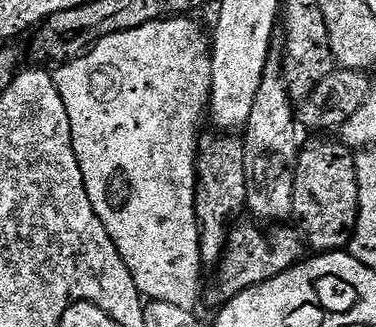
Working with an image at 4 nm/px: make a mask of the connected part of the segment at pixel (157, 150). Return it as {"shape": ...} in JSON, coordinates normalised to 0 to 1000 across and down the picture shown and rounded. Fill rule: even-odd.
{"shape":[[[460,49],[439,55],[420,67],[402,67],[378,86],[356,86],[335,98],[314,98],[295,104],[271,119],[258,141],[247,141],[234,165],[223,165],[207,183],[168,193],[157,205],[160,217],[146,217],[149,266],[165,294],[165,318],[176,318],[176,355],[186,355],[186,404],[191,407],[191,450],[207,477],[207,514],[218,514],[218,550],[229,563],[229,587],[239,599],[239,624],[250,636],[250,648],[261,661],[261,673],[271,673],[271,685],[282,697],[282,709],[293,709],[293,734],[303,734],[303,758],[314,758],[314,783],[324,783],[324,795],[335,807],[335,820],[346,820],[346,844],[356,844],[356,869],[367,881],[367,893],[386,914],[407,924],[439,924],[441,930],[465,930],[471,942],[495,942],[519,951],[521,920],[535,920],[537,875],[532,887],[532,826],[537,829],[537,804],[532,795],[532,725],[527,722],[527,673],[521,670],[521,477],[527,468],[527,437],[537,419],[537,394],[532,398],[532,370],[545,370],[548,339],[556,333],[553,300],[564,287],[564,144],[559,138],[556,107],[543,104],[543,92],[513,58],[500,49]]]}

